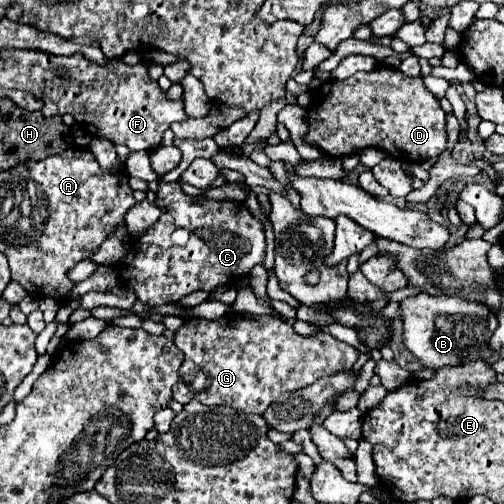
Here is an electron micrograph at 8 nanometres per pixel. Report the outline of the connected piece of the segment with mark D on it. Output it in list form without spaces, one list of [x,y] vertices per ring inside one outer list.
[[[378,65],[368,73],[360,71],[344,81],[326,81],[312,93],[304,141],[332,157],[358,155],[366,147],[378,147],[402,163],[422,163],[430,157],[438,157],[446,147],[446,113],[438,99],[426,89],[422,77],[406,77],[400,69]]]

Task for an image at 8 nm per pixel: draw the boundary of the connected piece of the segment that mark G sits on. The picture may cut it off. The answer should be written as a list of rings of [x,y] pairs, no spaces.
[[[230,313],[220,319],[200,319],[186,317],[182,327],[174,333],[176,347],[186,355],[182,367],[178,369],[180,381],[174,385],[174,399],[182,405],[190,401],[200,401],[204,405],[226,405],[238,407],[244,413],[264,413],[268,405],[288,391],[298,391],[302,387],[312,385],[320,377],[336,375],[340,371],[350,371],[358,359],[358,351],[330,333],[320,331],[320,335],[302,337],[294,333],[288,321],[282,321],[272,315],[238,315]]]

